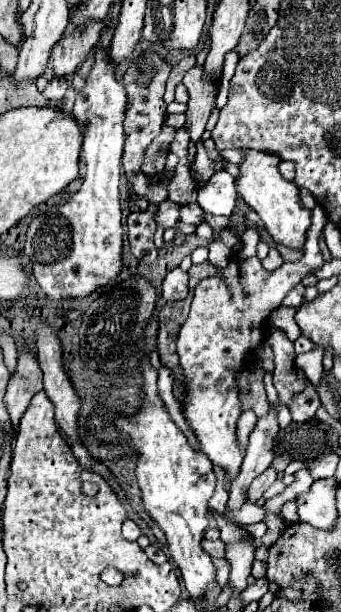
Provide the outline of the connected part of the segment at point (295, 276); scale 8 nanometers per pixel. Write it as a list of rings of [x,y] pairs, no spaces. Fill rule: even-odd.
[[[317,205],[313,209],[311,227],[305,235],[303,257],[293,263],[283,263],[277,271],[271,273],[261,267],[255,255],[251,255],[251,245],[257,245],[257,231],[247,229],[241,235],[243,251],[233,255],[231,263],[221,271],[221,275],[203,279],[195,287],[191,313],[179,329],[177,353],[183,367],[183,385],[187,389],[183,415],[189,427],[195,431],[201,451],[215,465],[227,471],[229,483],[239,473],[243,461],[243,453],[239,451],[235,437],[235,423],[241,415],[235,375],[245,367],[253,349],[265,339],[263,321],[271,315],[271,311],[281,305],[285,295],[297,283],[301,283],[305,275],[315,273],[315,269],[325,263],[319,247],[325,223],[325,211]]]

